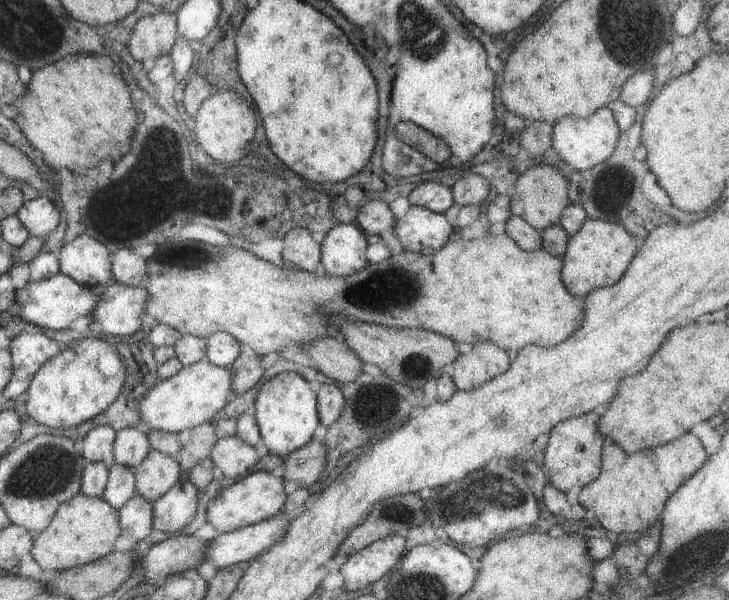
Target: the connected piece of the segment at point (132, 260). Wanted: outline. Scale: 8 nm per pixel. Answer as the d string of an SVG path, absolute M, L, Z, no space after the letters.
M123 248L111 256L111 274L115 283L123 286L137 286L147 276L147 260L135 254L133 249Z

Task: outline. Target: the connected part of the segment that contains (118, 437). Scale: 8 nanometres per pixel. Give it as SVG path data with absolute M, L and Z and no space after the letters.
M126 427L116 432L112 443L112 460L133 470L150 452L145 431L142 428Z

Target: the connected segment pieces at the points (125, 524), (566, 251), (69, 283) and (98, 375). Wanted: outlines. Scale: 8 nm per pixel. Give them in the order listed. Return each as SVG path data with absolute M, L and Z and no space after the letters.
M134 495L117 510L119 535L132 538L135 543L152 532L152 504Z
M585 219L575 234L568 234L557 222L541 232L541 249L561 259L561 284L571 295L585 297L589 292L615 284L635 253L634 238L615 221Z
M57 273L43 280L29 280L21 289L14 290L14 300L19 306L19 319L39 328L62 330L77 318L85 317L98 303L98 296L89 291L90 287L77 284L64 274Z
M88 337L68 343L68 348L44 363L31 378L25 394L25 417L49 429L69 429L104 412L119 395L125 379L124 363L116 354L115 348L105 342L105 338Z

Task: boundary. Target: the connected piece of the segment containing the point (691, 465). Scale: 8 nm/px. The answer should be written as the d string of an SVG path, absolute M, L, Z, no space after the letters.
M683 434L679 440L673 440L665 446L645 450L645 452L635 452L635 454L623 454L617 446L609 444L603 446L600 452L600 472L599 475L586 486L583 486L577 496L577 504L569 506L566 502L565 494L553 489L549 484L543 488L543 504L547 511L554 516L559 516L565 521L580 522L584 518L586 511L593 512L594 519L602 530L612 532L613 534L645 534L646 531L659 522L658 517L663 511L667 500L675 493L685 480L688 480L702 465L707 461L708 455L702 448L699 440L693 434Z

